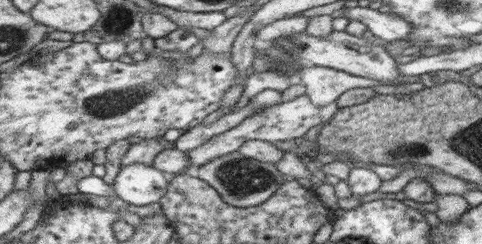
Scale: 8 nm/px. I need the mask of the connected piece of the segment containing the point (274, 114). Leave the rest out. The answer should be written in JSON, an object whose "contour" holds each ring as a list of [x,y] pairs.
{"contour":[[[303,95],[291,101],[279,102],[278,104],[264,108],[255,115],[247,116],[239,125],[223,131],[221,135],[215,135],[211,139],[207,139],[203,145],[185,152],[185,156],[189,158],[189,165],[199,165],[209,162],[210,159],[223,156],[225,154],[237,151],[237,148],[247,140],[259,140],[272,143],[280,143],[283,141],[292,141],[295,137],[302,137],[305,132],[318,123],[328,121],[336,112],[334,106],[313,105],[309,99]]]}

